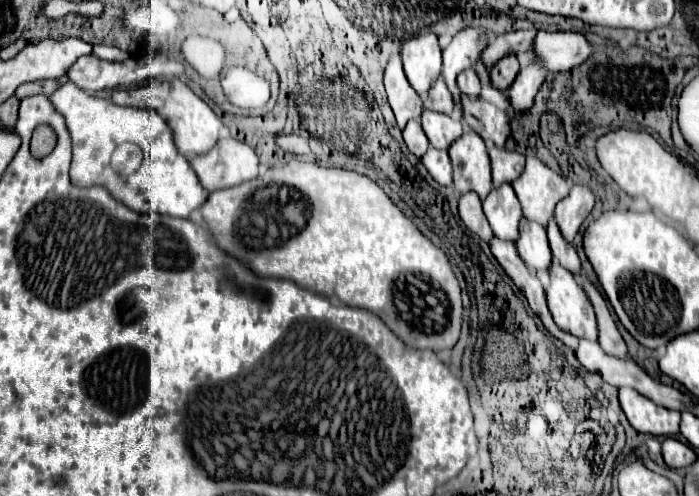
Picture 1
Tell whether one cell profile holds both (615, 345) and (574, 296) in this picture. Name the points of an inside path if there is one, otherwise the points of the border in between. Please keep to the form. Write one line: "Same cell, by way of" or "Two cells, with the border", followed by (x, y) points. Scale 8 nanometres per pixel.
Two cells, with the border (581, 282), (595, 310), (598, 327), (597, 342)

